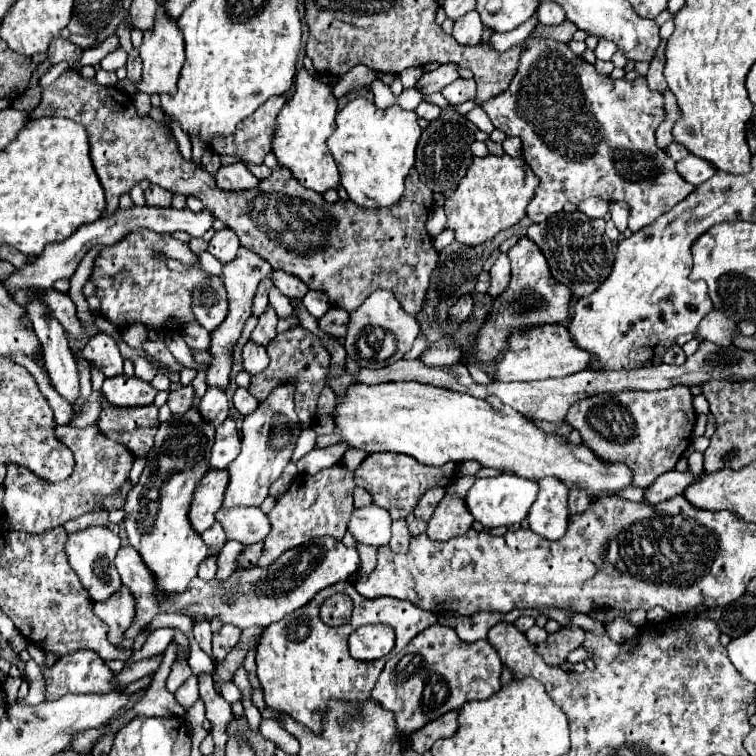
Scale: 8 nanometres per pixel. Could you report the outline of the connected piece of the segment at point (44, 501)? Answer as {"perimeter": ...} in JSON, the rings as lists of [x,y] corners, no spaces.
{"perimeter":[[[58,426],[56,428],[56,438],[64,442],[72,452],[74,452],[74,472],[64,480],[64,482],[46,482],[44,478],[36,476],[32,470],[26,466],[8,466],[6,474],[6,496],[4,496],[4,516],[10,522],[10,530],[24,530],[32,534],[42,534],[44,530],[58,528],[64,522],[78,518],[86,512],[92,510],[102,510],[98,508],[98,498],[106,494],[114,494],[122,482],[128,480],[128,474],[134,464],[134,454],[106,438],[98,426],[88,426],[88,428],[74,428],[74,426]]]}

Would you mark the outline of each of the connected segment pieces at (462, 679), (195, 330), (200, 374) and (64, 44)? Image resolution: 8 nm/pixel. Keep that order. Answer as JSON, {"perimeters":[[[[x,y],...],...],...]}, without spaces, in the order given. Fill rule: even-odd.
{"perimeters":[[[[434,624],[422,630],[400,654],[386,662],[372,696],[386,710],[396,714],[400,736],[408,736],[434,718],[462,708],[468,700],[490,698],[500,688],[500,672],[502,662],[490,642],[478,640],[466,644],[450,626]]],[[[197,322],[190,323],[182,332],[183,338],[190,349],[203,352],[209,349],[211,335]]],[[[204,368],[197,370],[197,375],[191,384],[195,390],[195,399],[192,408],[198,408],[201,398],[208,388],[206,386],[206,371]]],[[[59,36],[51,41],[48,52],[48,62],[54,66],[58,62],[68,62],[70,64],[70,70],[74,72],[80,72],[80,56],[82,56],[82,48],[80,46],[74,46],[69,39]]]]}

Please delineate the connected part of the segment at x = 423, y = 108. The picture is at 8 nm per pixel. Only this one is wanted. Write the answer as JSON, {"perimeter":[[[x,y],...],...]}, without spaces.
{"perimeter":[[[420,102],[420,106],[416,108],[416,114],[426,120],[436,120],[440,116],[440,106],[430,104],[430,102]]]}

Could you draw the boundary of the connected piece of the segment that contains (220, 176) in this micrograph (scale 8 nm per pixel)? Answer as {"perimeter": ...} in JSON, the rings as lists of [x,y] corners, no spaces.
{"perimeter":[[[236,162],[230,166],[222,166],[216,174],[216,184],[220,190],[236,192],[236,190],[250,190],[258,184],[258,178],[250,174],[244,162]]]}

